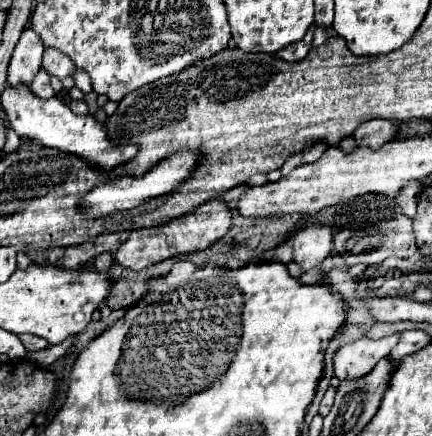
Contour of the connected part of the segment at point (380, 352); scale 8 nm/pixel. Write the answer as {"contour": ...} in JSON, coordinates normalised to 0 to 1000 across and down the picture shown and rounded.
{"contour":[[[924,766],[882,775],[882,780],[854,780],[836,775],[826,784],[799,789],[775,812],[775,862],[785,872],[831,872],[850,862],[877,821],[891,821],[914,784],[924,780]]]}

